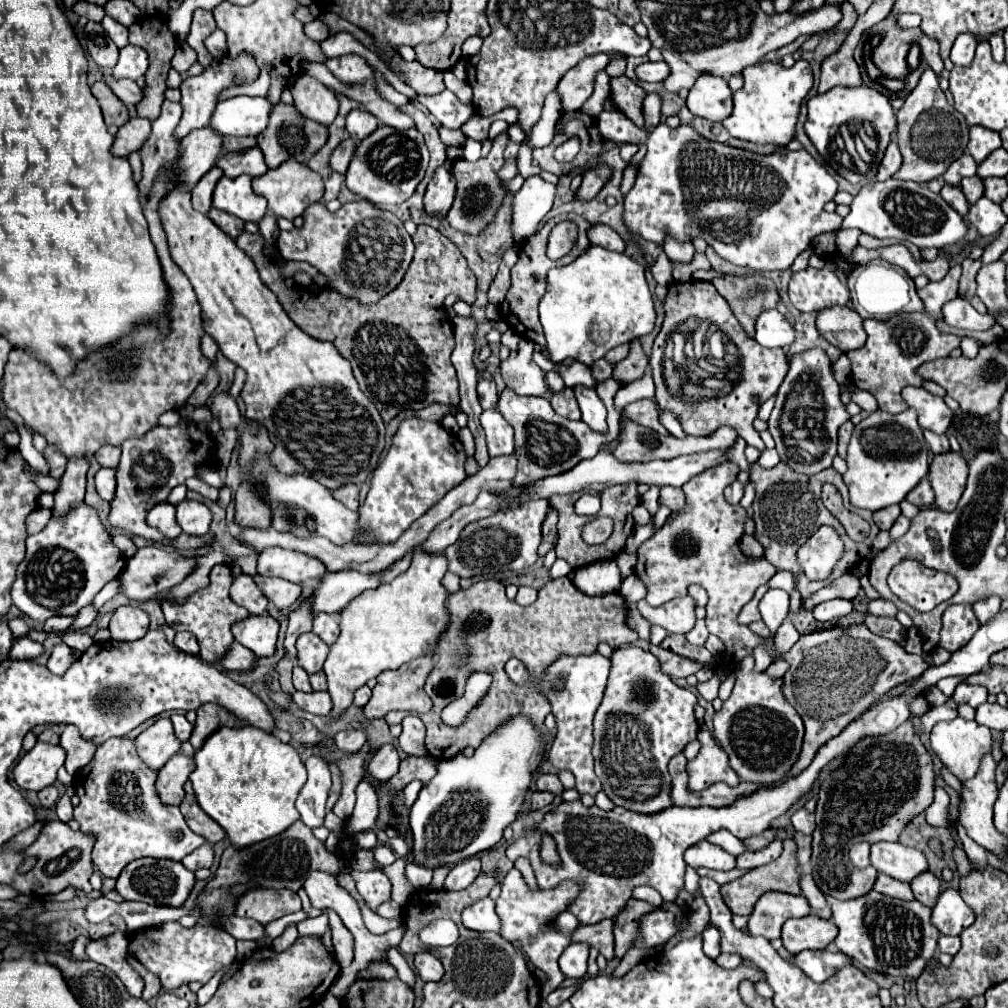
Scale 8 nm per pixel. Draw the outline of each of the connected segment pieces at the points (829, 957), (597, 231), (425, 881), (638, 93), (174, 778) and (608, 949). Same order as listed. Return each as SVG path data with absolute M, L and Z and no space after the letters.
M827 949L823 951L801 951L795 957L789 959L795 967L799 967L809 979L821 983L825 979L829 979L831 975L835 975L835 971L847 963L851 963L851 959L843 953L831 953Z
M593 225L587 235L589 235L593 245L605 247L605 249L611 249L611 251L617 251L617 253L625 253L625 241L621 239L619 233L615 233L607 225Z
M407 865L407 879L415 889L427 889L431 883L431 875L433 871L427 871L427 867L419 867L419 865Z
M615 77L611 79L611 99L623 115L627 115L637 127L643 127L643 87L633 83L629 77Z
M177 753L159 771L155 787L157 787L157 793L165 805L179 805L183 801L183 785L187 781L189 773L195 769L193 765L195 765L193 757Z
M603 919L597 925L581 925L575 933L571 933L573 941L585 941L591 947L595 947L601 955L605 955L605 959L613 959L613 935L611 935L611 927L613 927L615 919Z

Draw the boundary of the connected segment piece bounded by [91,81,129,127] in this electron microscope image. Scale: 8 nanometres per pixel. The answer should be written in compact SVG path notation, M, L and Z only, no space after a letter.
M97 81L93 87L93 95L97 97L101 109L103 109L103 117L107 125L125 125L129 121L129 111L127 107L117 99L117 95L107 87L107 83Z

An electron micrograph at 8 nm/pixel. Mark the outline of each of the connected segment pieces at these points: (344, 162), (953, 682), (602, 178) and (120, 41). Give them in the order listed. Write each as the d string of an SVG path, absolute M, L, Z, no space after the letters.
M345 139L343 143L339 143L335 147L335 151L331 153L329 157L329 167L335 169L337 173L345 173L347 167L349 167L349 161L353 159L353 153L355 153L355 143L353 139Z
M945 677L945 679L941 679L941 681L937 683L937 687L939 687L939 691L941 691L945 697L951 697L953 691L955 691L955 687L957 687L959 683L963 683L963 679L965 679L965 677Z
M601 165L601 167L597 167L597 169L587 171L587 173L583 175L583 183L581 183L579 191L575 193L575 197L581 199L581 201L593 199L593 197L603 189L603 185L607 183L607 179L611 179L611 169L609 169L607 165Z
M105 15L105 17L103 17L101 25L105 27L105 31L107 31L107 33L109 33L109 37L113 39L113 43L117 43L117 47L119 47L119 49L127 45L127 27L125 27L125 25L117 23L117 21L115 21L113 17L109 17L109 15Z

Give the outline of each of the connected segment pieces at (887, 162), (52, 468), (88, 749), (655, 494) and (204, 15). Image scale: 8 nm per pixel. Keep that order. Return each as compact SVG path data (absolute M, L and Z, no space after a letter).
M889 143L887 151L885 151L885 157L879 165L879 171L877 171L877 179L883 181L883 179L889 179L893 177L901 167L901 153L899 153L899 147L897 143Z
M47 445L45 451L43 451L43 457L47 459L47 465L49 465L49 471L45 475L53 477L53 479L59 479L65 471L65 463L67 463L67 457L57 449L57 447L51 447Z
M67 725L67 727L65 727L65 731L61 733L61 743L59 743L59 745L61 745L61 747L65 749L65 753L67 753L65 769L67 769L69 775L73 775L73 773L77 773L79 769L83 769L83 767L93 759L95 749L97 749L93 743L85 741L85 739L79 735L77 727L73 727L73 725Z
M655 485L641 497L641 503L649 509L649 513L657 513L657 509L659 509L659 491L661 491L661 487Z
M197 9L193 15L193 25L191 25L191 33L187 37L187 43L197 51L199 45L203 43L203 39L213 31L215 31L213 13L207 9Z

